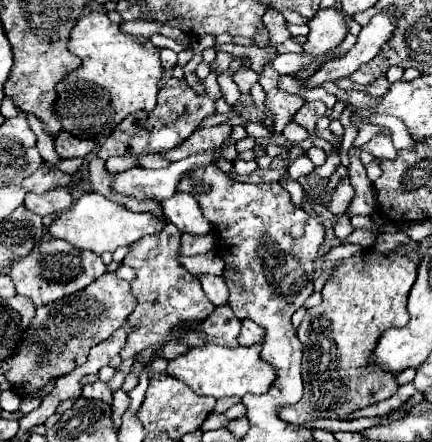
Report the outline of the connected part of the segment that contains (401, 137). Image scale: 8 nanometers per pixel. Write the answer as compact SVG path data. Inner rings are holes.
M373 116L372 118L366 119L364 123L376 124L388 128L392 132L391 138L397 150L412 149L416 145L416 141L411 138L405 124L394 116Z

